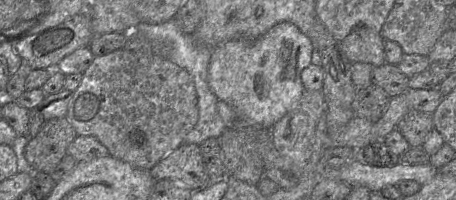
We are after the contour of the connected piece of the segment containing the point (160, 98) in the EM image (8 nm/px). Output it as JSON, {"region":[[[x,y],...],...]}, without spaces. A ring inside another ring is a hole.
{"region":[[[124,48],[113,51],[104,56],[94,57],[91,65],[83,73],[78,88],[72,93],[72,97],[68,104],[67,114],[65,116],[65,118],[74,128],[77,135],[95,137],[103,146],[108,149],[110,156],[113,156],[114,158],[129,163],[135,168],[145,171],[149,171],[163,157],[184,143],[186,135],[196,125],[198,117],[198,98],[194,81],[184,68],[158,55],[143,52],[133,52]]]}

